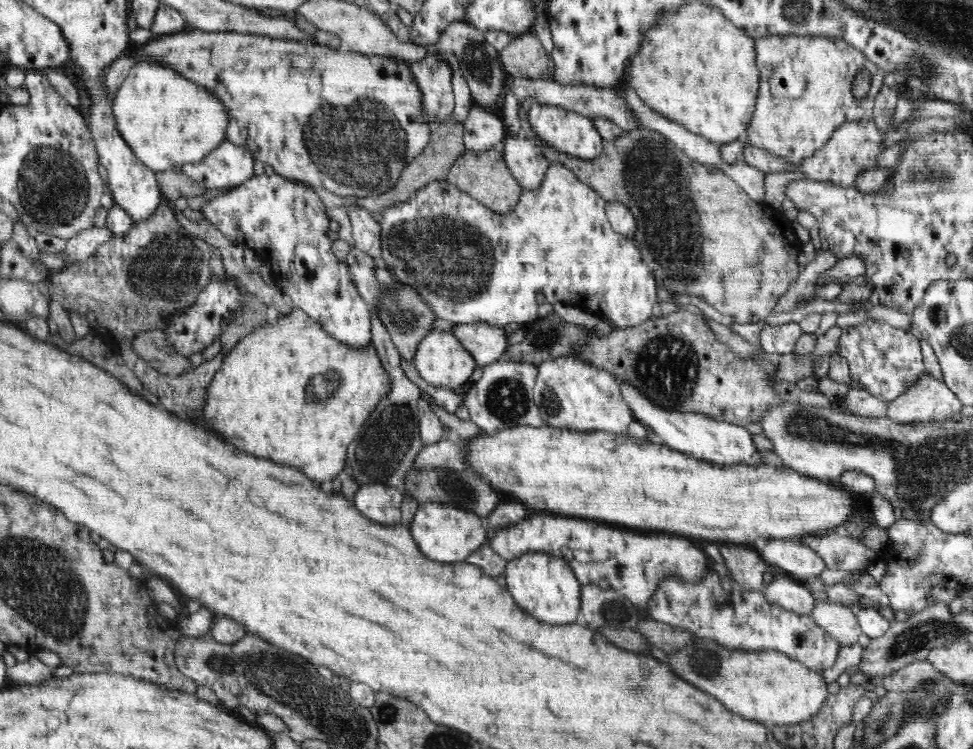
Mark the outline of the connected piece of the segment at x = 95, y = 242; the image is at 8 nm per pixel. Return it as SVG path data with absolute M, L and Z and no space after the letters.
M96 225L81 230L73 238L67 240L66 250L62 254L69 264L84 262L95 254L96 248L100 244L109 243L113 238L113 233L108 227L98 227Z

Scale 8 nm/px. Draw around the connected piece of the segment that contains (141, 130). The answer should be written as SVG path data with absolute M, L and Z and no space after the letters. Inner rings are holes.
M140 61L130 69L113 98L112 113L122 139L154 172L200 162L226 139L228 113L222 102L158 61Z

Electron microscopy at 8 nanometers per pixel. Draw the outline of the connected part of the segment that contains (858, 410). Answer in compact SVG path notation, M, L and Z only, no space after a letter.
M850 386L846 398L839 398L837 406L840 410L862 417L884 418L887 416L887 402L876 398L866 389L852 389Z

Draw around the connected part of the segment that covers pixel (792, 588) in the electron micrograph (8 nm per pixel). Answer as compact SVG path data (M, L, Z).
M776 578L772 584L764 586L764 597L771 603L800 615L811 615L818 601L816 592L806 583L794 582L788 578Z

